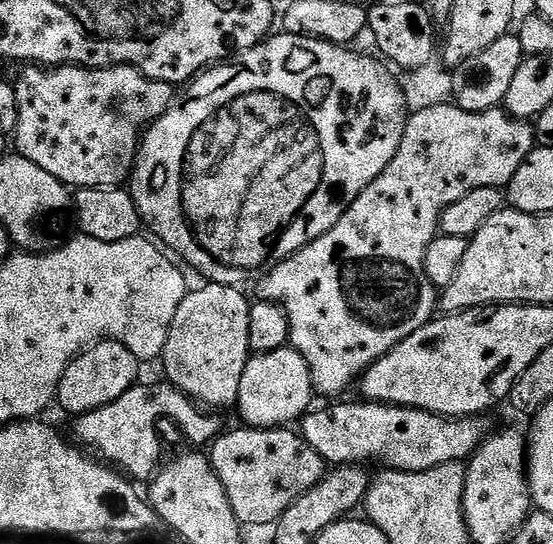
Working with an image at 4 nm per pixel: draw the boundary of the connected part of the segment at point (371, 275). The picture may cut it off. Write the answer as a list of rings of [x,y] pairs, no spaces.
[[[449,104],[411,113],[406,119],[404,136],[400,140],[400,148],[396,152],[396,156],[392,156],[388,168],[384,168],[384,172],[380,172],[380,176],[376,176],[376,180],[372,180],[372,184],[368,184],[368,188],[364,188],[364,192],[360,192],[360,196],[356,196],[356,200],[346,209],[344,216],[340,216],[338,223],[328,232],[324,232],[324,236],[312,240],[312,244],[300,248],[300,252],[288,256],[288,260],[276,264],[268,273],[262,275],[256,286],[257,297],[263,302],[276,302],[288,312],[289,345],[296,352],[300,352],[300,356],[304,356],[304,360],[308,360],[315,395],[322,397],[323,394],[324,397],[330,398],[326,400],[334,400],[342,396],[337,396],[337,394],[344,393],[353,382],[355,385],[356,379],[377,358],[384,356],[392,348],[396,348],[396,344],[400,344],[408,336],[412,336],[412,332],[416,332],[425,322],[431,321],[435,317],[434,306],[436,310],[440,302],[440,294],[424,272],[424,252],[428,248],[428,244],[432,244],[432,240],[439,233],[438,222],[442,218],[443,212],[448,208],[448,204],[456,204],[456,200],[460,200],[460,196],[468,196],[468,192],[472,192],[476,188],[509,187],[512,176],[516,176],[520,164],[524,164],[524,160],[534,149],[536,149],[536,139],[533,125],[529,121],[514,118],[502,108],[484,112],[464,112],[459,106]]]

